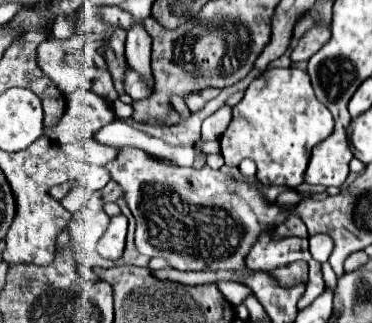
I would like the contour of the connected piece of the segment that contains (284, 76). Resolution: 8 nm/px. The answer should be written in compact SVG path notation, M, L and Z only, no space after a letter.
M267 69L261 77L257 77L245 91L241 103L233 107L233 119L227 131L221 135L221 155L227 167L237 167L243 159L253 159L257 165L257 183L261 185L281 185L289 189L297 189L303 183L305 169L309 163L311 149L327 139L333 133L333 117L327 107L323 107L309 83L309 75L301 69Z

